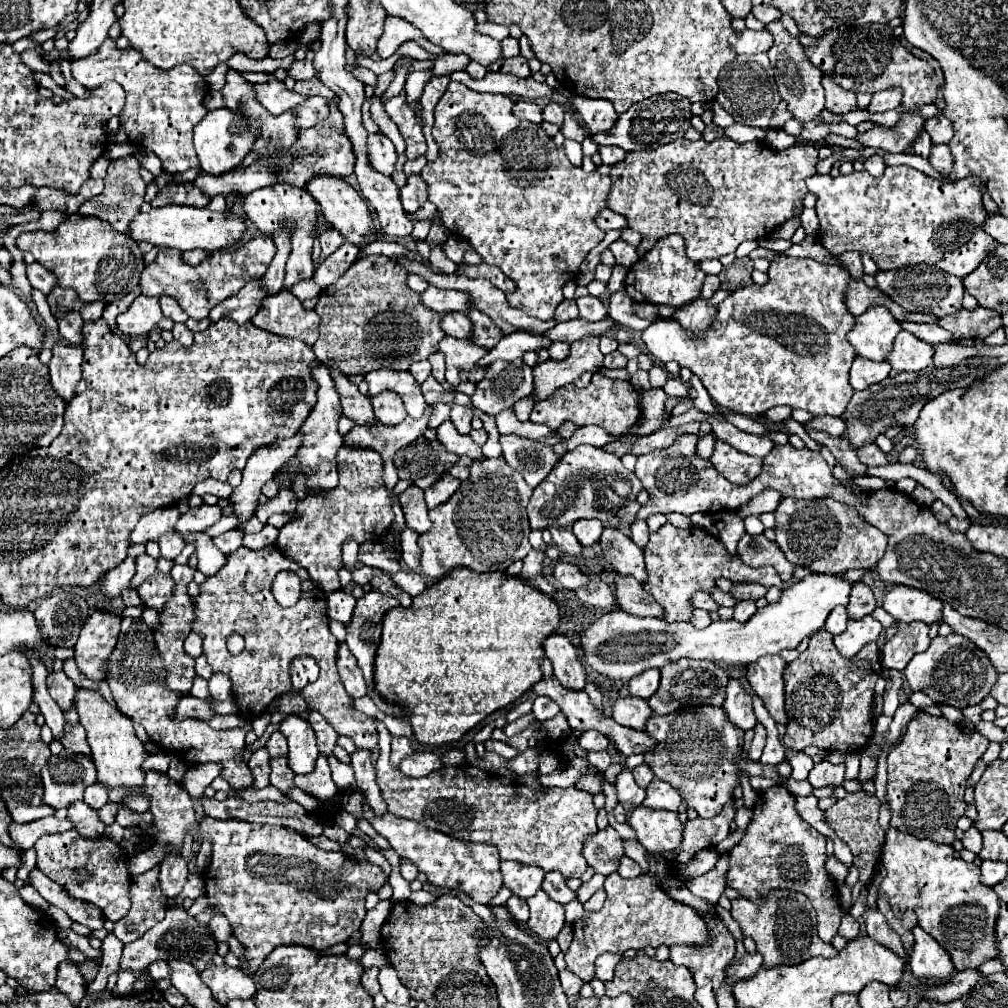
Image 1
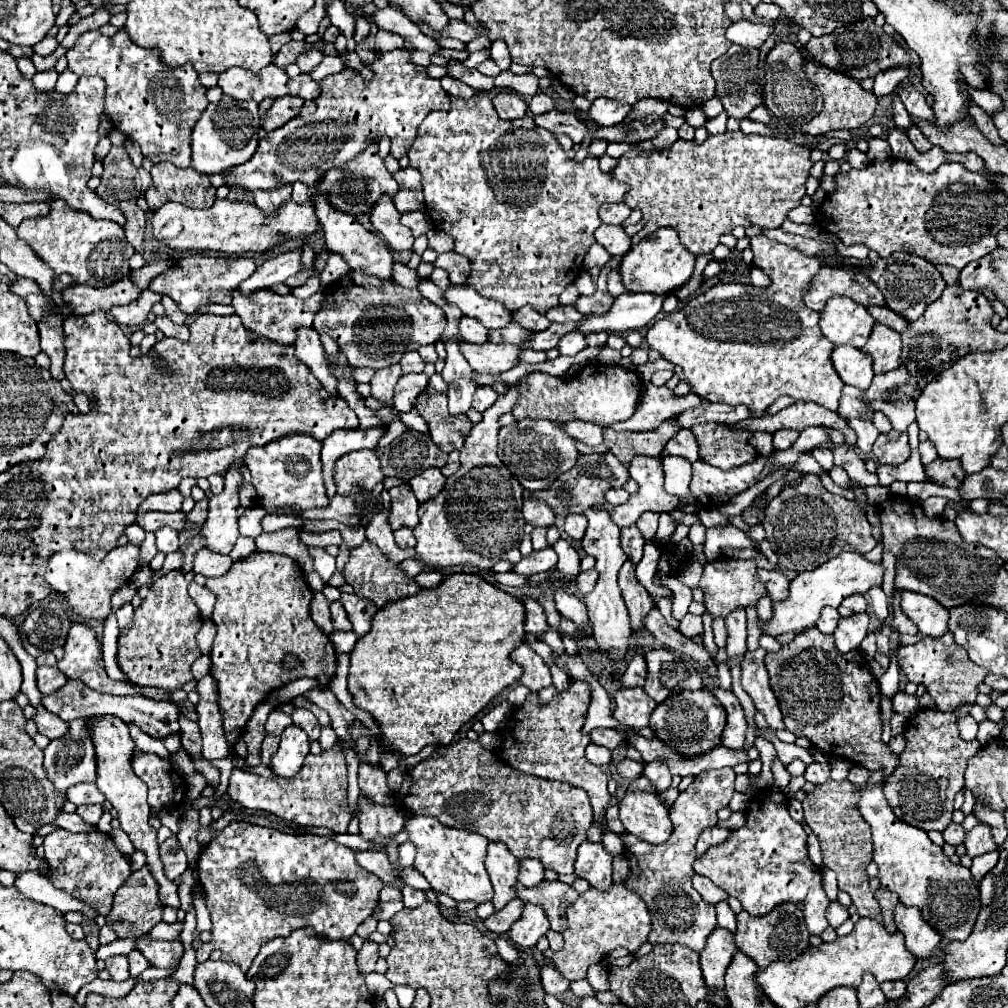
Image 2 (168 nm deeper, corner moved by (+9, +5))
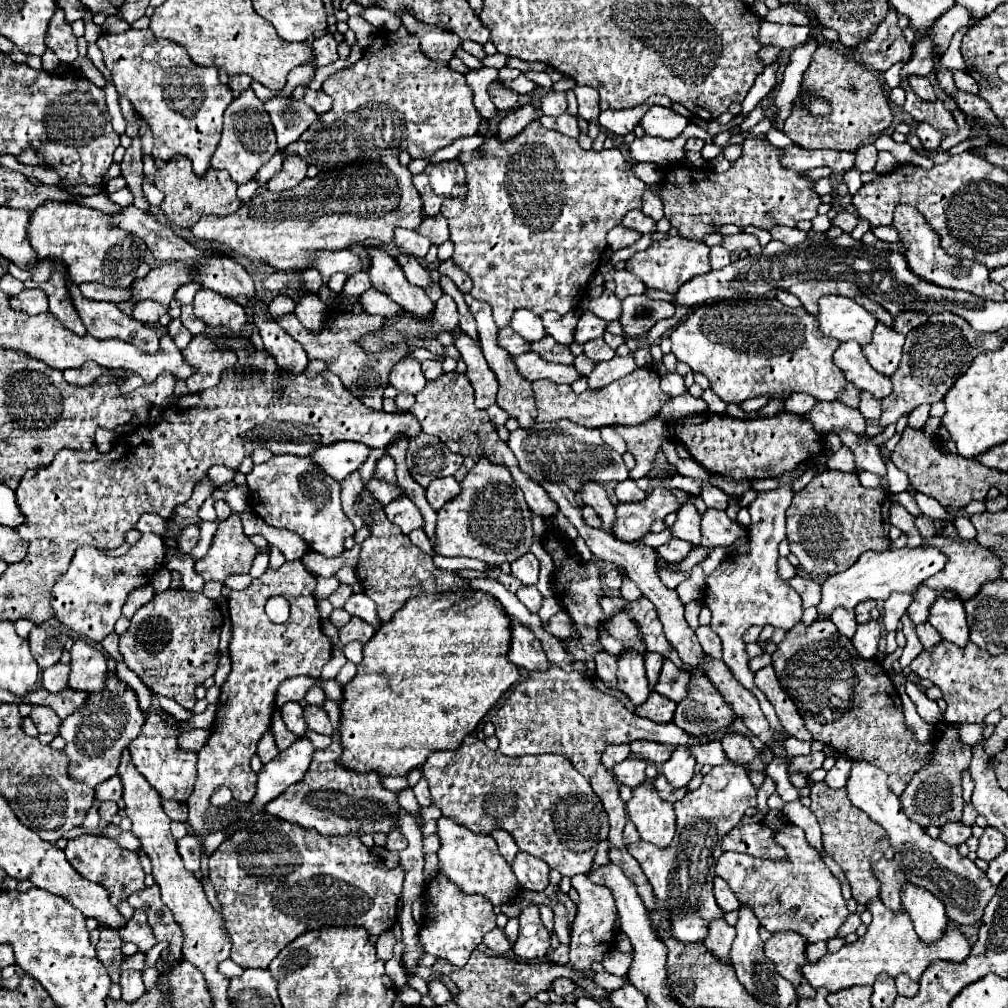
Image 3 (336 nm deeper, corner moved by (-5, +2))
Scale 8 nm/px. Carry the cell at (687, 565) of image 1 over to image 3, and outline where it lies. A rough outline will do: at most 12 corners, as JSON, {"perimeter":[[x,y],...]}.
{"perimeter":[[787,580],[803,598],[803,608],[821,602],[821,580]]}

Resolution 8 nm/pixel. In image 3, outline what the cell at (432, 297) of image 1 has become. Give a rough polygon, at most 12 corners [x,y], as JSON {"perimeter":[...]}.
{"perimeter":[[515,312],[511,328],[531,342],[547,336],[541,316]]}

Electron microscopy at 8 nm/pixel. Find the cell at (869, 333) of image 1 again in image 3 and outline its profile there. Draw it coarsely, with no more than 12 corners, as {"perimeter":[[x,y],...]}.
{"perimeter":[[821,296],[817,322],[839,342],[871,342],[877,320],[845,296]]}

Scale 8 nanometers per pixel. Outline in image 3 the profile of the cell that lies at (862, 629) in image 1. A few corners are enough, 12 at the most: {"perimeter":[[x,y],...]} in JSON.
{"perimeter":[[879,622],[859,624],[853,636],[857,652],[865,660],[875,658]]}

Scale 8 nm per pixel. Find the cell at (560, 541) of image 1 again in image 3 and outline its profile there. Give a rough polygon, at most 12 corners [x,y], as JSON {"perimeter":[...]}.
{"perimeter":[[465,374],[427,382],[409,412],[451,452],[509,468],[535,514],[555,504],[519,468]]}

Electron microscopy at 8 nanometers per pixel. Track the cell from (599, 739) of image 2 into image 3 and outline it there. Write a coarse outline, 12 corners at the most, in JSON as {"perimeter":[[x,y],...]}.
{"perimeter":[[635,740],[631,752],[643,760],[663,764],[673,748]]}

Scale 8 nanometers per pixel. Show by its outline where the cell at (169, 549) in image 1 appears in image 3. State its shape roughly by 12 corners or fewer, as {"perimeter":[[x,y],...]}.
{"perimeter":[[199,524],[187,526],[179,548],[191,552],[199,542]]}

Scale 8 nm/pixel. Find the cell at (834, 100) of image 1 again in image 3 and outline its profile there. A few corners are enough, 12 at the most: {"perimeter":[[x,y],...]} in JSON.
{"perimeter":[[831,42],[801,88],[831,114],[793,108],[783,132],[801,148],[855,152],[893,124],[877,78]]}

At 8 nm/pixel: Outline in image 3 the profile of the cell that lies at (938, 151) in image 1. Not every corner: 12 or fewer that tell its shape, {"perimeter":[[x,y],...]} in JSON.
{"perimeter":[[919,124],[915,134],[925,150],[937,150],[943,134],[931,124]]}

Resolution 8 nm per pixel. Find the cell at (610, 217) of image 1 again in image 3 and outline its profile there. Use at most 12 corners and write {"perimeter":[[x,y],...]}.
{"perimeter":[[641,210],[627,212],[623,226],[641,234],[655,232],[655,220]]}

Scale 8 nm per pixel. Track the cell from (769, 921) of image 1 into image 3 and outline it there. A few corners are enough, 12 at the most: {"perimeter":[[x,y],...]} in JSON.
{"perimeter":[[779,932],[765,942],[765,956],[795,986],[799,998],[815,988],[801,974],[807,942]]}

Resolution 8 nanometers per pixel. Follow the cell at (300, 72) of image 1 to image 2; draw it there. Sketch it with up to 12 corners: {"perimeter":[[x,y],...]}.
{"perimeter":[[309,49],[297,59],[301,73],[311,71],[321,63],[323,53]]}

